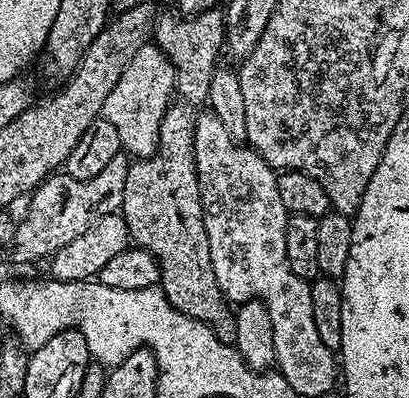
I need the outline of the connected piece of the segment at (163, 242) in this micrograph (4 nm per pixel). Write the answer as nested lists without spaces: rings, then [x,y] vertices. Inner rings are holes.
[[[170,110],[161,122],[159,142],[152,154],[130,162],[120,214],[129,226],[130,240],[138,248],[155,252],[163,260],[159,286],[167,298],[184,315],[190,315],[192,319],[197,319],[201,323],[217,325],[220,319],[226,317],[227,311],[222,291],[218,289],[215,281],[215,269],[211,269],[211,249],[207,245],[207,229],[203,225],[201,182],[197,176],[197,160],[195,123],[193,127],[192,121],[187,116]]]

